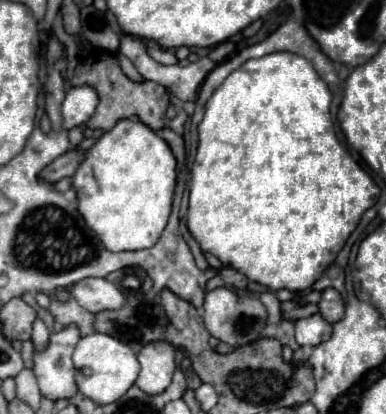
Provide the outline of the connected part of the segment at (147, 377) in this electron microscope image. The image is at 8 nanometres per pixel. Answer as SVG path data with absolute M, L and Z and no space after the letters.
M150 342L140 350L138 362L140 376L136 380L136 386L148 396L162 394L170 386L172 374L176 370L174 346L168 342Z

